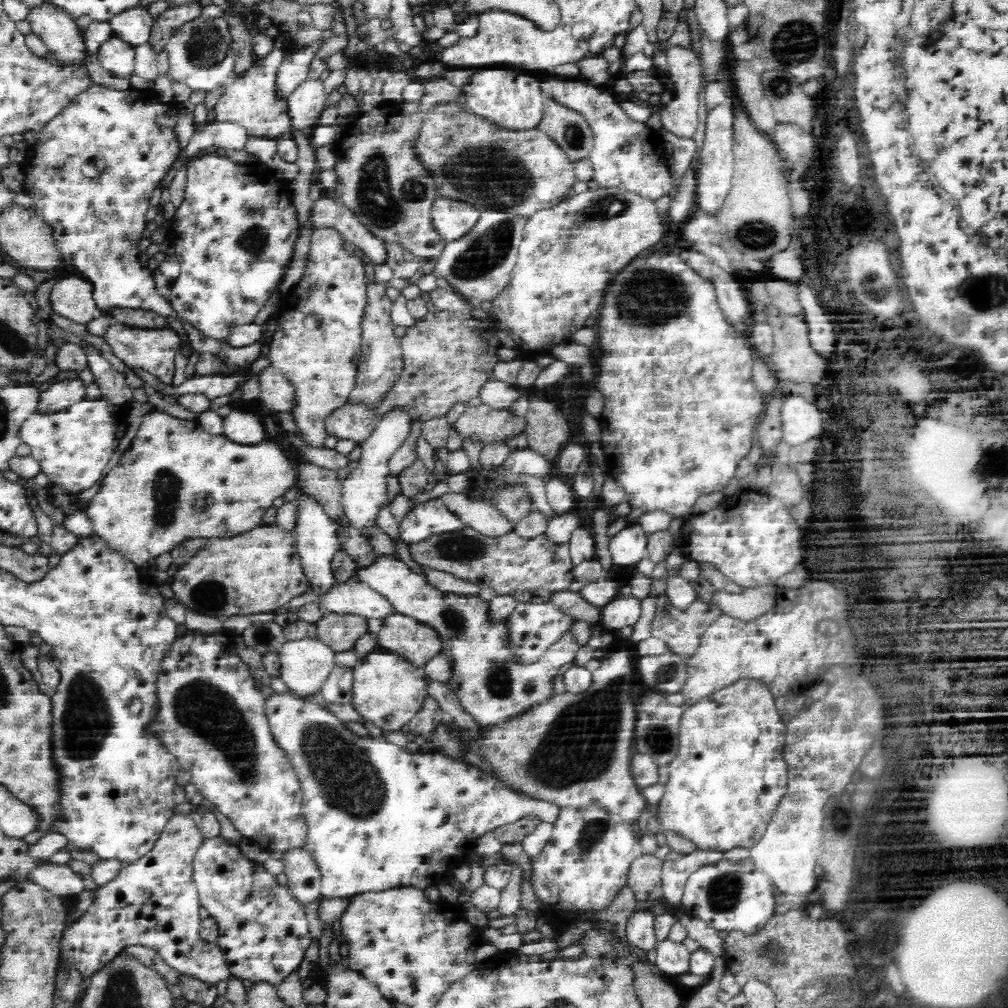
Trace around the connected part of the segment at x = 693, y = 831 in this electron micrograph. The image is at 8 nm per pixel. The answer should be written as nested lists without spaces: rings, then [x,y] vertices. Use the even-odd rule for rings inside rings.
[[[740,679],[697,700],[683,711],[678,725],[680,744],[676,757],[667,766],[670,780],[663,786],[663,797],[656,815],[664,830],[688,838],[700,850],[721,853],[738,846],[751,849],[761,839],[788,784],[788,768],[781,756],[785,725],[774,706],[774,699],[759,680]]]

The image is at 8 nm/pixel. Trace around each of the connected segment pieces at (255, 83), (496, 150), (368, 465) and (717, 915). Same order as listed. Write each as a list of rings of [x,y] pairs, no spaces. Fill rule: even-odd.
[[[294,19],[290,22],[290,30],[281,32],[274,37],[274,48],[266,58],[258,60],[254,66],[246,69],[239,77],[234,77],[218,97],[214,107],[214,122],[234,122],[246,129],[252,138],[268,138],[277,140],[293,134],[294,125],[288,113],[287,98],[278,93],[278,69],[286,56],[283,50],[284,41],[289,41],[300,28],[294,26]]]
[[[456,100],[441,101],[427,108],[421,116],[417,137],[411,146],[416,160],[427,170],[435,184],[436,196],[460,200],[474,208],[506,211],[524,218],[535,212],[556,206],[577,181],[574,163],[570,162],[560,147],[543,130],[507,129],[486,117],[464,112]]]
[[[404,406],[388,409],[376,423],[371,435],[361,442],[361,457],[358,466],[348,474],[342,483],[342,504],[344,513],[352,527],[357,529],[376,522],[377,514],[382,506],[388,504],[386,478],[390,476],[387,467],[390,457],[404,444],[410,434],[412,417]]]
[[[748,857],[742,861],[720,859],[701,866],[687,880],[683,896],[677,906],[681,914],[697,918],[722,932],[739,931],[752,936],[760,932],[775,914],[775,898],[769,876]]]

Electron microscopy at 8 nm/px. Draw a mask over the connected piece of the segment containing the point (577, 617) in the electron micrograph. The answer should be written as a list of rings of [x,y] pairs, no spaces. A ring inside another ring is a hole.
[[[568,590],[556,592],[552,594],[550,602],[575,621],[588,622],[591,626],[600,624],[601,608],[590,604],[580,593]]]

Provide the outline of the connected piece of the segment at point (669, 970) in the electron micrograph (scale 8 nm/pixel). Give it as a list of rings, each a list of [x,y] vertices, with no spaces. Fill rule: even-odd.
[[[666,938],[657,941],[656,966],[668,979],[675,982],[679,976],[689,971],[689,954],[686,946],[681,942],[674,942]]]

